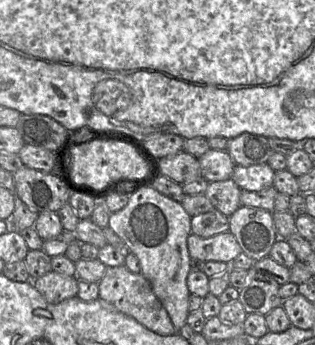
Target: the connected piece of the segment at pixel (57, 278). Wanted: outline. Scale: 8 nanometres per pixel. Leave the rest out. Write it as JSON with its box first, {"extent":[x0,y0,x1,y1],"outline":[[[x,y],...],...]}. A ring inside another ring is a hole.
{"extent":[33,271,77,303],"outline":[[[49,271],[33,280],[34,287],[49,303],[59,303],[77,296],[77,276],[67,276],[55,271]]]}

